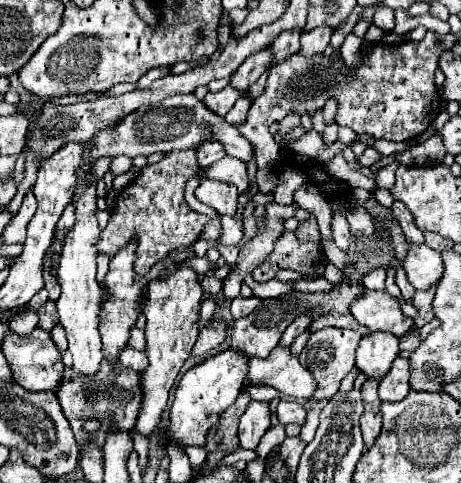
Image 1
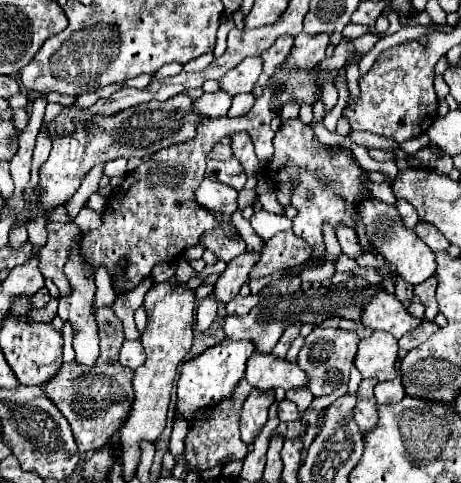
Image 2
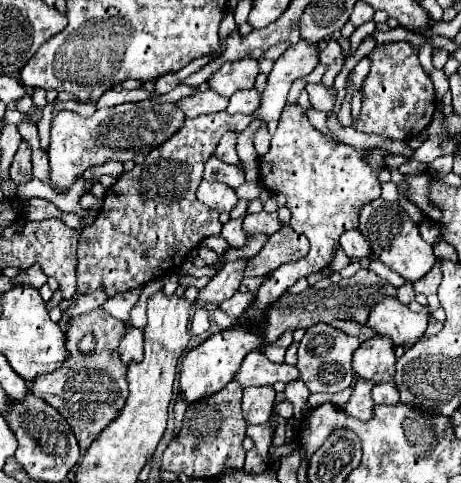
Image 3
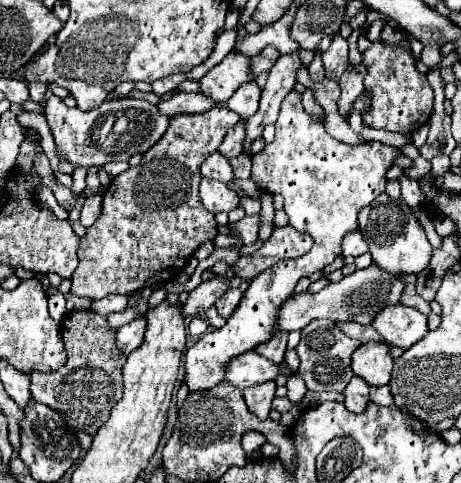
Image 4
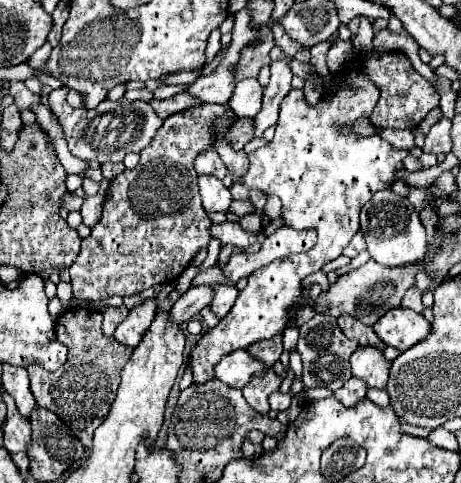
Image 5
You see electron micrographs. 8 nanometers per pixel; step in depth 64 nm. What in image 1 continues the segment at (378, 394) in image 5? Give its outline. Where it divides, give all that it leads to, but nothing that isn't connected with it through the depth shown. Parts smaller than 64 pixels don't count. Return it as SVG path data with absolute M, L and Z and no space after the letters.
M396 358L388 376L382 378L378 394L384 402L398 402L404 400L410 392L410 366L408 366L408 358Z

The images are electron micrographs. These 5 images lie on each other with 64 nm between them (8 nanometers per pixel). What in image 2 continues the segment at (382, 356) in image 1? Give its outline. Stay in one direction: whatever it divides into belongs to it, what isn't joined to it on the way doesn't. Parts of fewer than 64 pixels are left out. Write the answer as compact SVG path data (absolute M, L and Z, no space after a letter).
M372 332L370 338L358 342L358 354L354 366L362 372L364 378L392 380L398 360L398 340L388 332Z

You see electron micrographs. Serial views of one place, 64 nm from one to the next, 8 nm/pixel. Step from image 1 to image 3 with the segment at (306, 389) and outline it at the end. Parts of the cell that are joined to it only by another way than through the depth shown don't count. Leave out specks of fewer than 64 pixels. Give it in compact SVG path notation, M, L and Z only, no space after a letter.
M254 350L244 358L236 374L236 380L242 386L272 386L276 382L288 384L300 380L300 372L296 366L288 366L284 362L270 362L260 350Z

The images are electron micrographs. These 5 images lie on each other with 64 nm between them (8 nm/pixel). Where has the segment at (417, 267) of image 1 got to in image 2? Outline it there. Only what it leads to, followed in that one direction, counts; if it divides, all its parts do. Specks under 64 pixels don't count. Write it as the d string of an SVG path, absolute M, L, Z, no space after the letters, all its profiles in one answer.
M368 198L362 202L360 206L360 214L362 214L362 220L366 224L366 234L368 238L374 242L376 250L396 266L398 270L398 276L402 276L406 282L410 284L422 284L424 280L428 280L430 276L436 274L436 260L434 260L434 252L414 234L414 230L408 230L400 216L398 216L398 210L396 206L388 206L380 200L374 200L374 198Z

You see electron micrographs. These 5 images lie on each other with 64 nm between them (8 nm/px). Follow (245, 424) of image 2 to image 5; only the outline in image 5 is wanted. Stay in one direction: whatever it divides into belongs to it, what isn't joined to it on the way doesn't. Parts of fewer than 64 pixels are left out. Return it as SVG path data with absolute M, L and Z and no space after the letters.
M270 368L270 372L268 372L266 376L254 378L254 380L242 390L242 394L244 394L246 402L248 402L256 412L268 414L268 410L270 410L270 406L268 406L268 396L280 388L280 382L282 382L282 380L280 380L280 378L274 374L274 370Z

